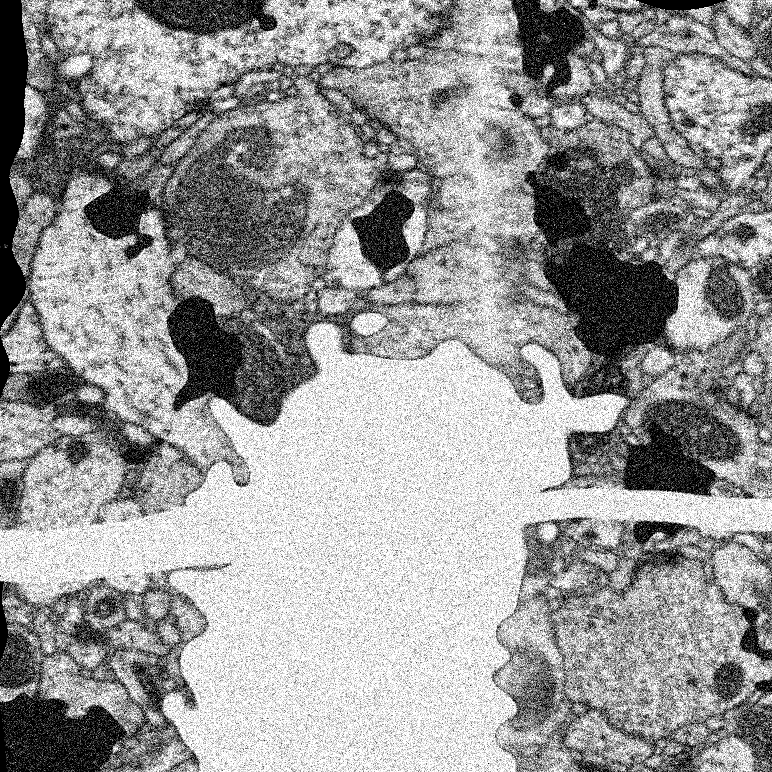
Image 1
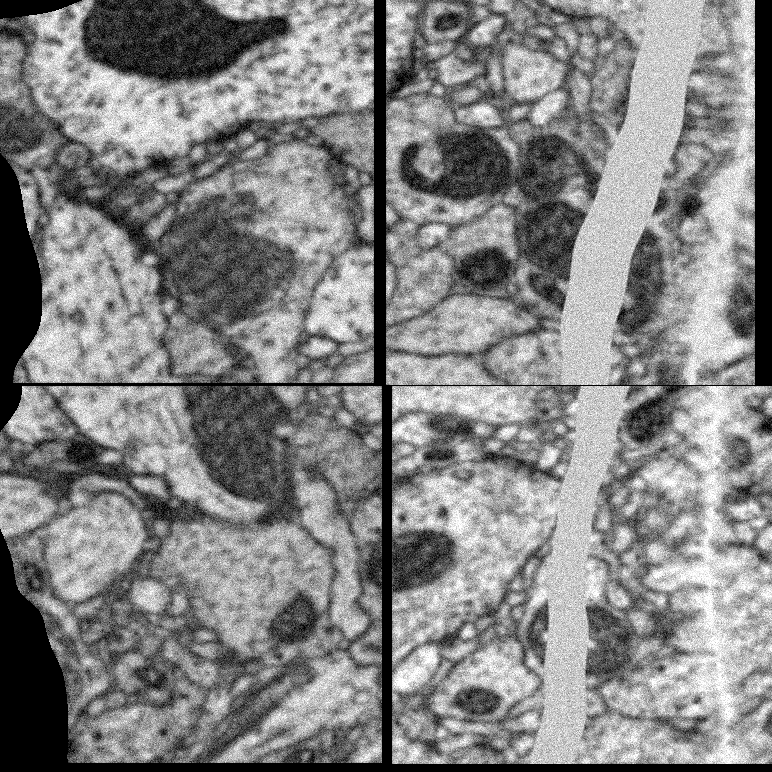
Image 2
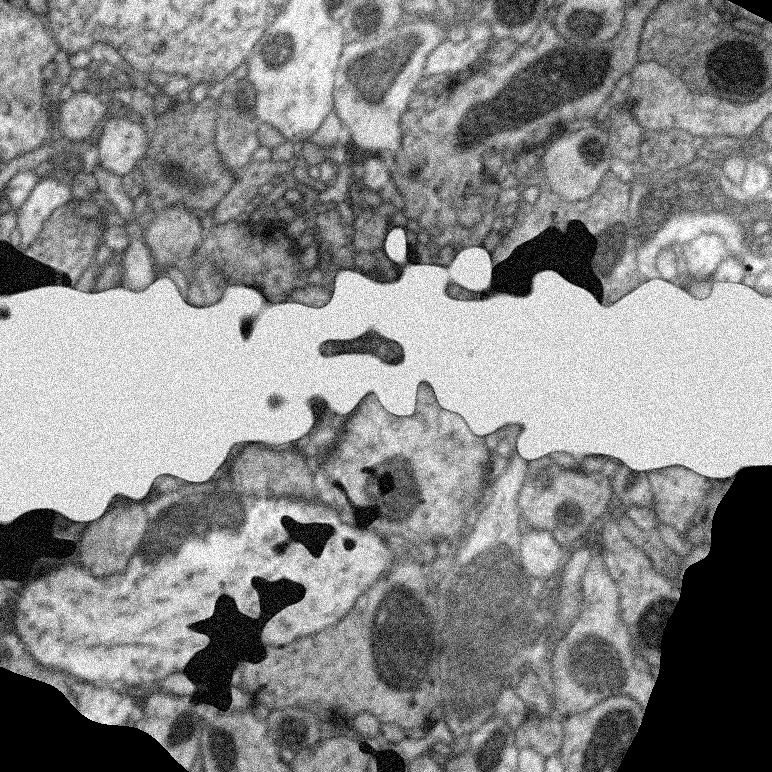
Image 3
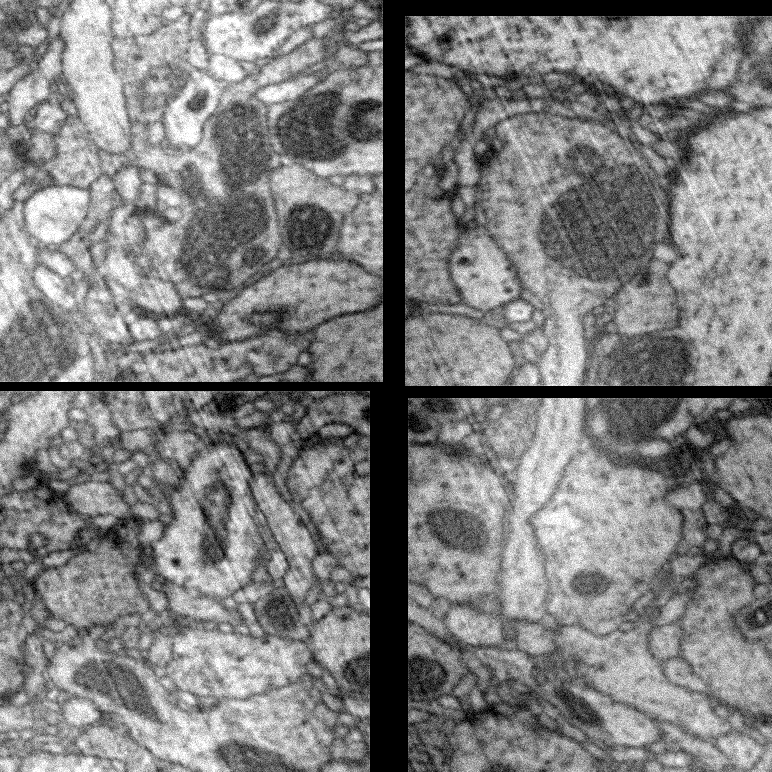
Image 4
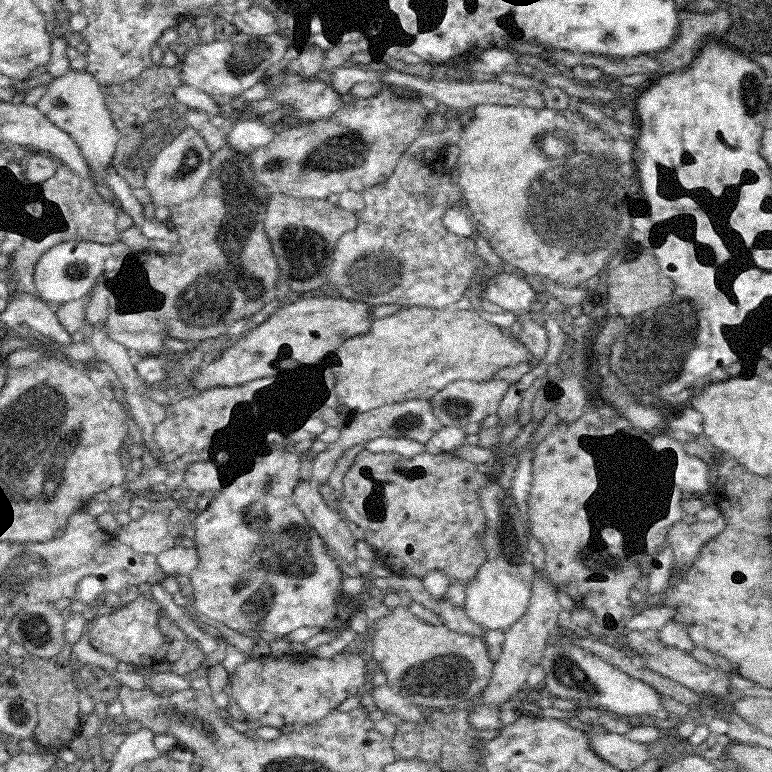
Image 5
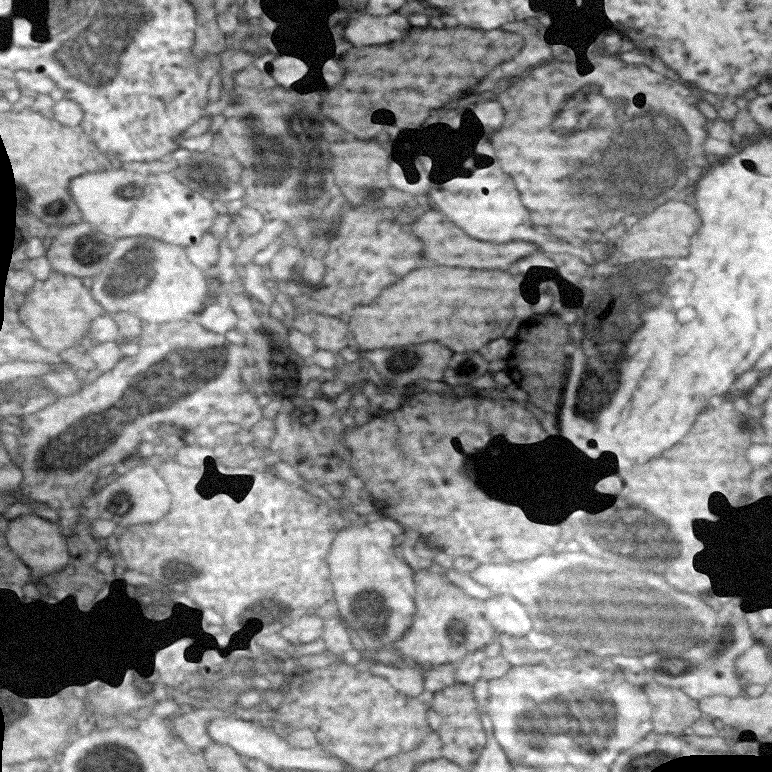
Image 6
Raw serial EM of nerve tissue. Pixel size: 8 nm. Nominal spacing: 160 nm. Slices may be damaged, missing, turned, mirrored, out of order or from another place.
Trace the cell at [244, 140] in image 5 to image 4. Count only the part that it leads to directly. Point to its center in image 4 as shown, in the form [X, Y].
[275, 94]

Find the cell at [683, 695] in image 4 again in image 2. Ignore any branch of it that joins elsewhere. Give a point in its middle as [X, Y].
[285, 707]

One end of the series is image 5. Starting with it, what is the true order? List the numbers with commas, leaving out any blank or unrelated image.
5, 4, 2, 1, 6, 3

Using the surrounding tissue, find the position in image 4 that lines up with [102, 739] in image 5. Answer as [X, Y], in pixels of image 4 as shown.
[32, 693]

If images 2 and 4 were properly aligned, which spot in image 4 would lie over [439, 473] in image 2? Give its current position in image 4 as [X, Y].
[435, 451]

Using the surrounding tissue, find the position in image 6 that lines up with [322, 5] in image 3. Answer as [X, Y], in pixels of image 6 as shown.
[95, 209]

